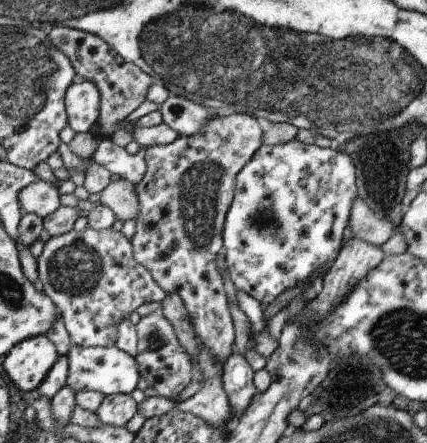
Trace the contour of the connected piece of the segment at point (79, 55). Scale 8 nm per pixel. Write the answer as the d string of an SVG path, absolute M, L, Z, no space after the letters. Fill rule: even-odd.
M57 26L49 33L49 40L70 60L79 77L97 87L100 94L100 113L95 124L98 126L98 138L111 137L120 129L121 122L125 122L131 113L147 100L149 87L155 80L139 67L125 62L98 36L74 28Z

